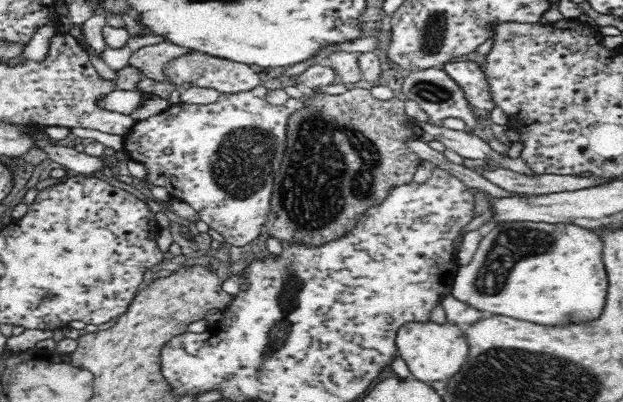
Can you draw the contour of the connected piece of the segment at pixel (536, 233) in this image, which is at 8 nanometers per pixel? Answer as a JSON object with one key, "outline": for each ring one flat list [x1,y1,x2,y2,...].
{"outline":[[493,223,483,231,472,259,459,267,450,294,477,311,535,324,595,320,607,296,602,244,591,229,575,224]]}

